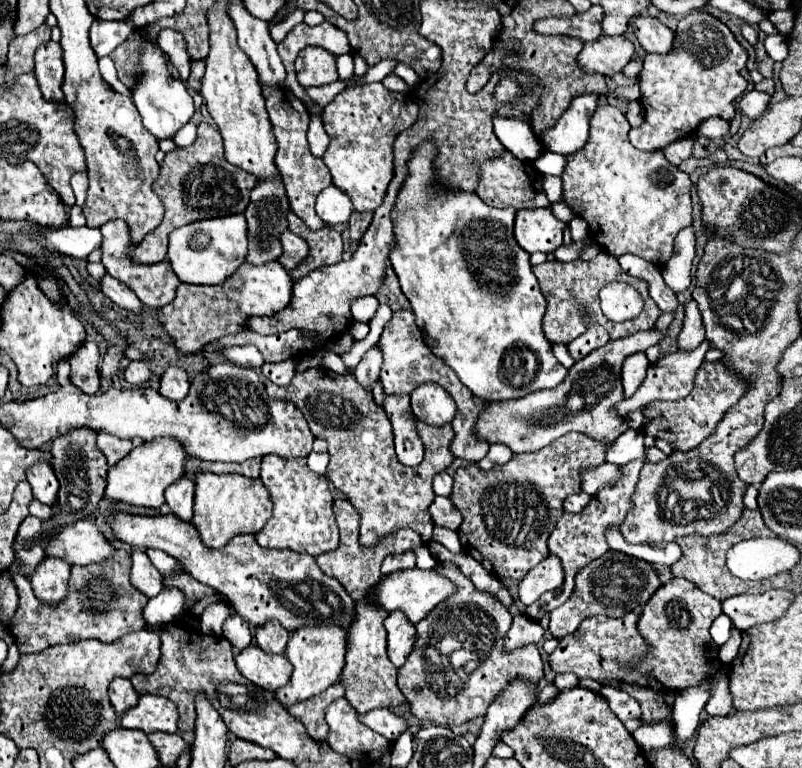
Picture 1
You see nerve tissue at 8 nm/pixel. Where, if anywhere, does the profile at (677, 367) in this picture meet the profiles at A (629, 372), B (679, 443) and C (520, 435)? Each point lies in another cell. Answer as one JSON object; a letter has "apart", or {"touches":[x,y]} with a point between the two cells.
{"A":{"touches":[641,382]},"B":{"touches":[682,397]},"C":{"touches":[618,412]}}

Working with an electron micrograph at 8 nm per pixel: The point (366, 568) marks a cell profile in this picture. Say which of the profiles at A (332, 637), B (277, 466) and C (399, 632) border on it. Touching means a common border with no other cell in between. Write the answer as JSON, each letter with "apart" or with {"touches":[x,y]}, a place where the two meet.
{"A":"apart","B":{"touches":[338,531]},"C":"apart"}

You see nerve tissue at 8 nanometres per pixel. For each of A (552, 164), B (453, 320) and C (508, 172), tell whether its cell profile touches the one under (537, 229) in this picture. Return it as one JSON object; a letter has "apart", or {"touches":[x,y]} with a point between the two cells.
{"A":"apart","B":{"touches":[515,238]},"C":{"touches":[533,208]}}

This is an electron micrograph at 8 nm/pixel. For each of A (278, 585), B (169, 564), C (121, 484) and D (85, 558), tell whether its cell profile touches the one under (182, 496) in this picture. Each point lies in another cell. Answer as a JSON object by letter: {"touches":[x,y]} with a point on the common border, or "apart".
{"A":{"touches":[179,518]},"B":"apart","C":{"touches":[169,485]},"D":"apart"}

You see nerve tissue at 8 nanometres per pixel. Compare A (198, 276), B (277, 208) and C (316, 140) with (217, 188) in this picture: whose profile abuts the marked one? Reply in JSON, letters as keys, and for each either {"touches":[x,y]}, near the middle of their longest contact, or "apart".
{"A":{"touches":[196,221]},"B":{"touches":[249,197]},"C":"apart"}

